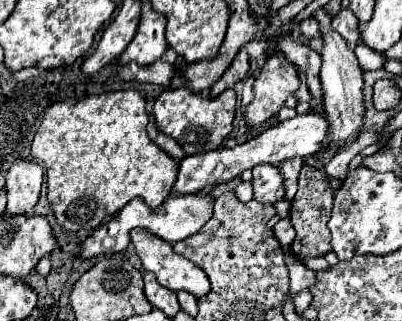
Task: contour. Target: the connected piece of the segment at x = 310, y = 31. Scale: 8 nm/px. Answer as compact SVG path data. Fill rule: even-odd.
M313 16L305 18L305 20L299 24L299 30L301 30L301 36L303 36L305 42L309 42L309 40L313 40L313 38L321 38L321 40L323 40L323 34L319 32L319 22L317 22Z

